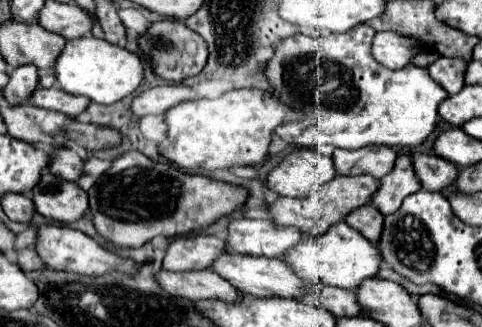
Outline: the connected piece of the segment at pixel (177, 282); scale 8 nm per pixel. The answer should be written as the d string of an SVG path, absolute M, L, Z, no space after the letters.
M160 271L156 275L160 285L168 289L170 295L202 301L202 299L220 299L226 303L238 303L240 291L232 289L232 285L220 277L216 271L186 271L186 273L172 273L172 271Z

